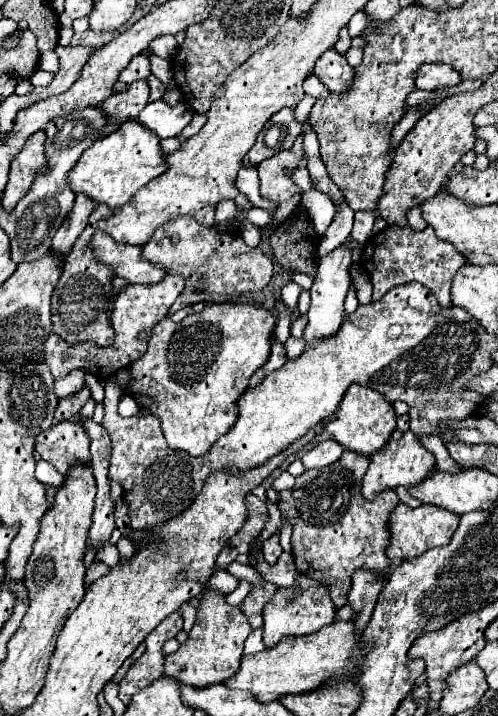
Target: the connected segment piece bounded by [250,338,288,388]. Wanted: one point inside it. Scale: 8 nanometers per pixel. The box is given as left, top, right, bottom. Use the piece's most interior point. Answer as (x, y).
(277, 355)

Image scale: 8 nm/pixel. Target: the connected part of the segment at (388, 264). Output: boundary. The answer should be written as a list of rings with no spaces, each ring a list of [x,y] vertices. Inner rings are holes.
[[[388,226],[366,242],[360,264],[368,276],[372,276],[372,300],[380,300],[390,288],[398,284],[420,282],[438,298],[440,306],[452,306],[450,284],[454,274],[466,264],[466,258],[450,242],[440,240],[432,226],[426,226],[422,232],[416,232],[410,226]]]

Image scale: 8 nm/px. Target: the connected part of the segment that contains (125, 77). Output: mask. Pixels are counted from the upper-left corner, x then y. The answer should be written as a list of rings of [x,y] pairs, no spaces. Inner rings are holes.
[[[138,54],[138,56],[132,58],[132,62],[128,64],[128,68],[118,76],[114,90],[116,92],[124,92],[124,90],[130,88],[130,84],[134,80],[148,80],[150,72],[152,72],[150,70],[150,60],[146,58],[146,54]]]

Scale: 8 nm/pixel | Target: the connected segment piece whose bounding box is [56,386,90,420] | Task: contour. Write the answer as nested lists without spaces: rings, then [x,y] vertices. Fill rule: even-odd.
[[[86,386],[74,398],[62,398],[56,408],[56,420],[68,420],[68,418],[76,416],[78,410],[88,402],[88,396],[90,396],[90,390]]]

